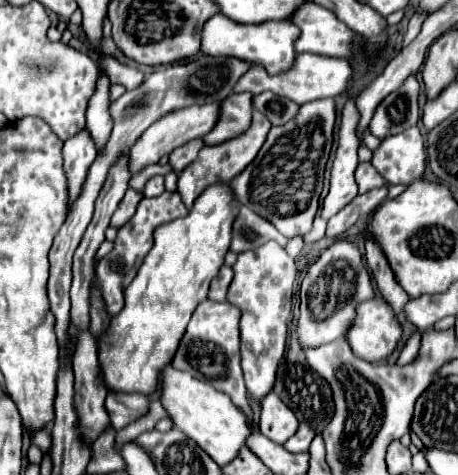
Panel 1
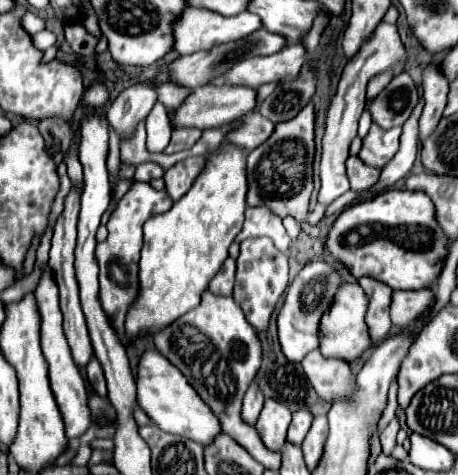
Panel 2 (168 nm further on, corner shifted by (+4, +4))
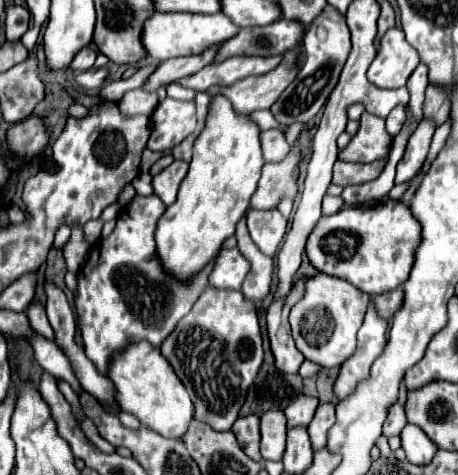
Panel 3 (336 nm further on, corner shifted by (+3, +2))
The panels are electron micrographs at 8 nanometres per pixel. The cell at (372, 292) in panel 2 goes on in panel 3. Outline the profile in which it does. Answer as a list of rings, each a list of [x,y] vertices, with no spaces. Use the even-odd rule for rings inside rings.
[[[370,303],[364,325],[358,331],[358,347],[354,355],[342,363],[340,373],[334,381],[334,395],[338,397],[338,403],[344,401],[348,395],[352,395],[352,391],[356,391],[362,379],[370,375],[372,363],[376,361],[376,357],[380,357],[380,351],[384,349],[386,329],[388,329],[388,323],[384,319],[378,319]]]

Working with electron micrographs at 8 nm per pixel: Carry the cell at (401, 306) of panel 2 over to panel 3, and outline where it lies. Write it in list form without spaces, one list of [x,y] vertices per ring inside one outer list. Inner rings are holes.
[[[398,287],[398,289],[392,289],[392,291],[380,293],[380,295],[372,295],[370,301],[372,301],[376,313],[378,313],[382,319],[390,321],[392,315],[398,311],[400,303],[402,303],[402,289]]]

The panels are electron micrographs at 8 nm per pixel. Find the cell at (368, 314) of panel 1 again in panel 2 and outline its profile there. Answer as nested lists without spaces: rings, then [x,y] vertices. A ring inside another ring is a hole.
[[[347,283],[341,285],[337,291],[337,301],[327,309],[327,313],[321,319],[321,353],[325,357],[339,357],[345,361],[355,361],[359,359],[365,351],[371,349],[371,337],[369,329],[365,323],[365,313],[367,313],[367,293],[363,293],[359,283]]]

